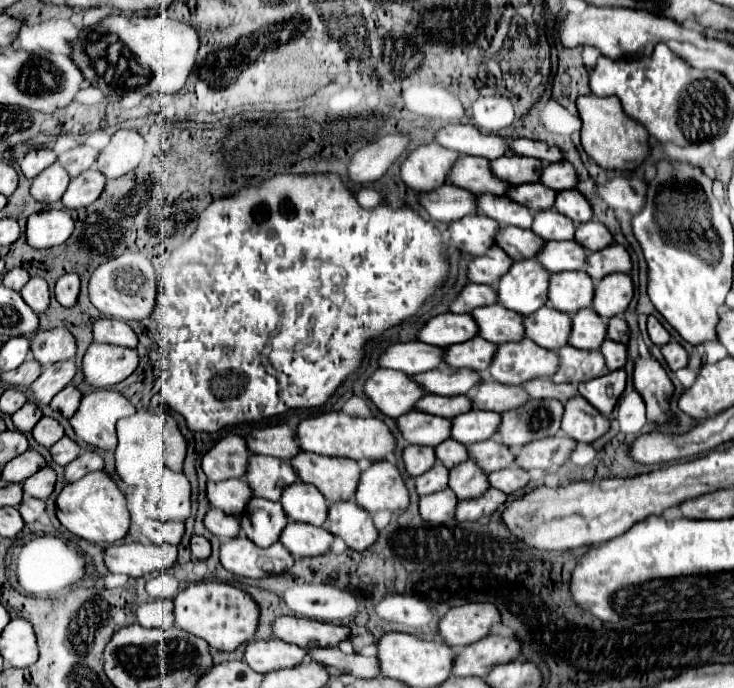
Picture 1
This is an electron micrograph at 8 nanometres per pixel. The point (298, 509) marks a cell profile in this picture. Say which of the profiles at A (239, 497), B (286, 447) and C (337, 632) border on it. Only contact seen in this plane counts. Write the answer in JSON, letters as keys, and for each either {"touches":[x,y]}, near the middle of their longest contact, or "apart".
{"A":"apart","B":"apart","C":"apart"}

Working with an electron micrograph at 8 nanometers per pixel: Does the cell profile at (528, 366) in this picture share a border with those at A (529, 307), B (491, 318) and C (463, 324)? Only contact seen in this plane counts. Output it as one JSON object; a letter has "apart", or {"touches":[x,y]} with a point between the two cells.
{"A":"apart","B":{"touches":[511,341]},"C":"apart"}

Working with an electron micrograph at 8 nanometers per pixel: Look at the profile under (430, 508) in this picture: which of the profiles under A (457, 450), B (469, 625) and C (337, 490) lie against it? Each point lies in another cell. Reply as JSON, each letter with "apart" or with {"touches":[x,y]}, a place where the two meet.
{"A":"apart","B":"apart","C":"apart"}

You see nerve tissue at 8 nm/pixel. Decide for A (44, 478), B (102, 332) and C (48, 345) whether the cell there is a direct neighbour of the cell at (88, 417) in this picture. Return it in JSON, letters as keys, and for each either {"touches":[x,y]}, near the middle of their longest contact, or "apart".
{"A":"apart","B":"apart","C":"apart"}

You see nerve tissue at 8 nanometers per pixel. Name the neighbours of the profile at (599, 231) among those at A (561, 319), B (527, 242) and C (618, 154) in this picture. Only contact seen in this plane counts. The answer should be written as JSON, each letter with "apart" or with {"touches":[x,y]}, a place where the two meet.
{"A":"apart","B":"apart","C":"apart"}

